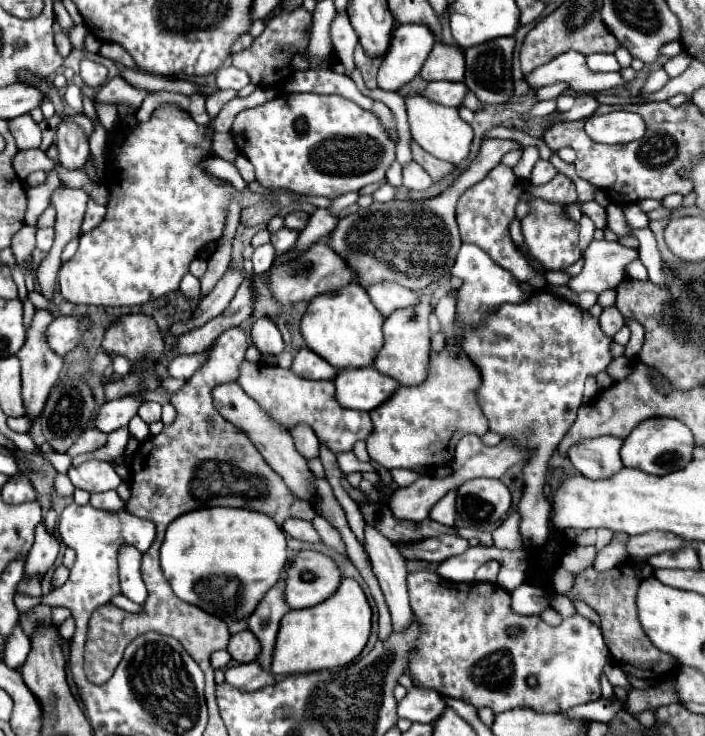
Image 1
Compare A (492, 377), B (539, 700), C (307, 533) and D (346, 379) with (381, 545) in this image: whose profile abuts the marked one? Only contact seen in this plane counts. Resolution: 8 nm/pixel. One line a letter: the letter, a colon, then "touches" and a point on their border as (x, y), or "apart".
A: apart
B: touches (408, 595)
C: apart
D: apart

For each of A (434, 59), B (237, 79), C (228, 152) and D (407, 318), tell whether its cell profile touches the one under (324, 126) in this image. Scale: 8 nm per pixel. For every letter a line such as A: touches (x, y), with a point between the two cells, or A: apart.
A: apart
B: apart
C: touches (233, 141)
D: apart

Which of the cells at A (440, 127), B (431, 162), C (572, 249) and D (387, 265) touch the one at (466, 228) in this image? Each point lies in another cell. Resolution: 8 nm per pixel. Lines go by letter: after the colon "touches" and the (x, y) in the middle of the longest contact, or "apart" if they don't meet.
A: apart
B: apart
C: touches (547, 200)
D: touches (461, 195)

